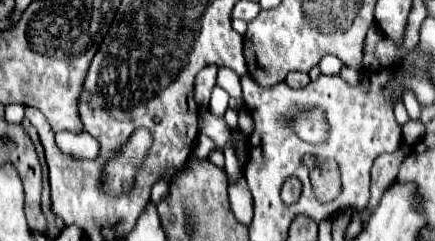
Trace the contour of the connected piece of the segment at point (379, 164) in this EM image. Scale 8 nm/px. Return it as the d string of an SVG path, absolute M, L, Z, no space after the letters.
M399 150L397 154L391 154L391 156L389 154L383 154L383 156L379 156L375 160L375 164L371 168L371 200L367 204L367 212L369 214L375 212L375 208L381 202L383 192L395 182L397 170L399 170L403 158L405 158L405 152Z

